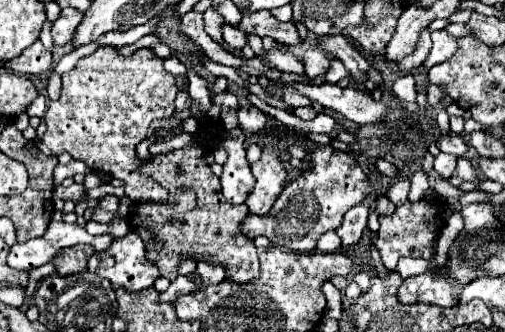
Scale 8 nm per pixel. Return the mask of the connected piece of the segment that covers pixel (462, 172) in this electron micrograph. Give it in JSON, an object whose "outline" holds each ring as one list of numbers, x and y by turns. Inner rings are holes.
{"outline":[[458,158,458,166,450,178,450,184,454,184,454,186,458,186,462,182,478,182,474,166,466,158]]}

